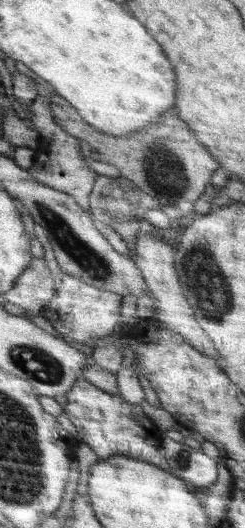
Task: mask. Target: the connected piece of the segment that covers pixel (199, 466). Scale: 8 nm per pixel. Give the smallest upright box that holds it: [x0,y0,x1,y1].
[161,435,218,487]

